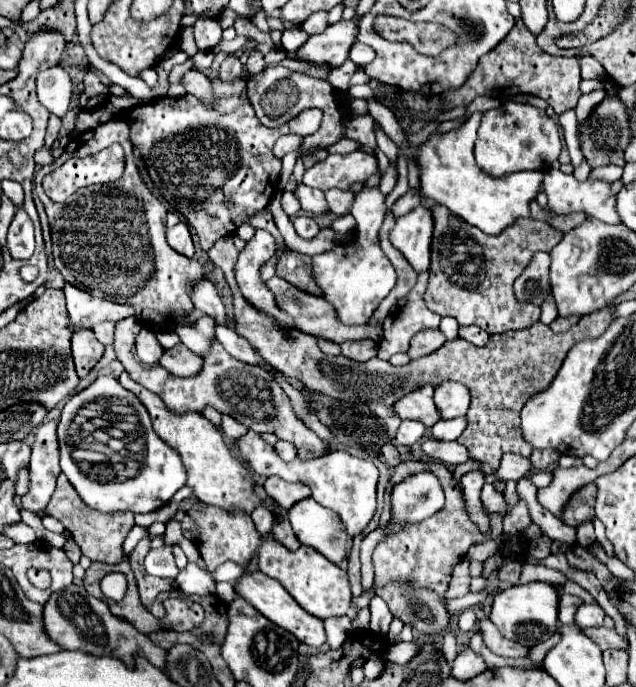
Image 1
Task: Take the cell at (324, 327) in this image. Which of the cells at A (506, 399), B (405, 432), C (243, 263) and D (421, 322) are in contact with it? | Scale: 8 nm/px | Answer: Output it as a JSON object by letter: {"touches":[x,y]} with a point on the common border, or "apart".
{"A":{"touches":[307,333]},"B":"apart","C":{"touches":[278,306]},"D":{"touches":[381,335]}}

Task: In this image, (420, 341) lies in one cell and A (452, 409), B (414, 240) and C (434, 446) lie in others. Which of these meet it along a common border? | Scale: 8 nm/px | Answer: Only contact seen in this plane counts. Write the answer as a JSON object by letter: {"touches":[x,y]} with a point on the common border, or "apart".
{"A":"apart","B":"apart","C":"apart"}

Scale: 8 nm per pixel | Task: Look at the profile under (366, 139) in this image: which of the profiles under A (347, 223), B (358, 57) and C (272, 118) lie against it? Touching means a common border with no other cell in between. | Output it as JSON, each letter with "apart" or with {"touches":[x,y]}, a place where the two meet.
{"A":"apart","B":"apart","C":{"touches":[346,124]}}

